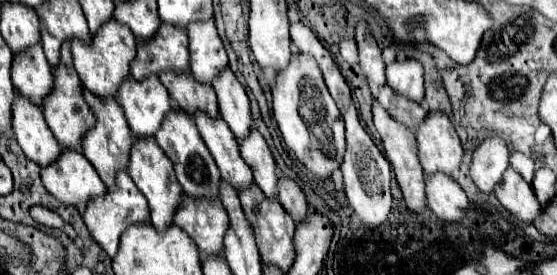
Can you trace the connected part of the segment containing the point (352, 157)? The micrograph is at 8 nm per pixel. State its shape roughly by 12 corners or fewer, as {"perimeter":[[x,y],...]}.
{"perimeter":[[302,22],[298,52],[316,58],[346,122],[348,206],[366,228],[392,210],[390,162],[358,120],[336,62]]}

